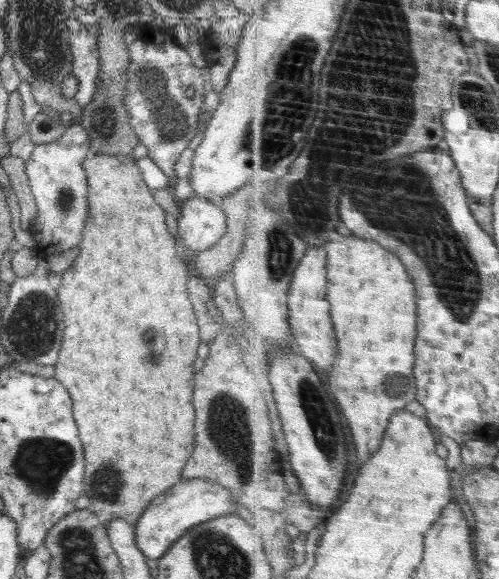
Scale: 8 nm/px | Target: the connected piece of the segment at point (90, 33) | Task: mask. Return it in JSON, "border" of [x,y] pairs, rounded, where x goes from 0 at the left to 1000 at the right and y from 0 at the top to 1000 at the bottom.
{"border":[[[138,28],[128,40],[128,48],[138,57],[140,86],[146,97],[148,119],[142,130],[156,136],[156,155],[148,169],[160,183],[168,185],[198,154],[200,47],[196,41],[168,45],[152,29]]]}

